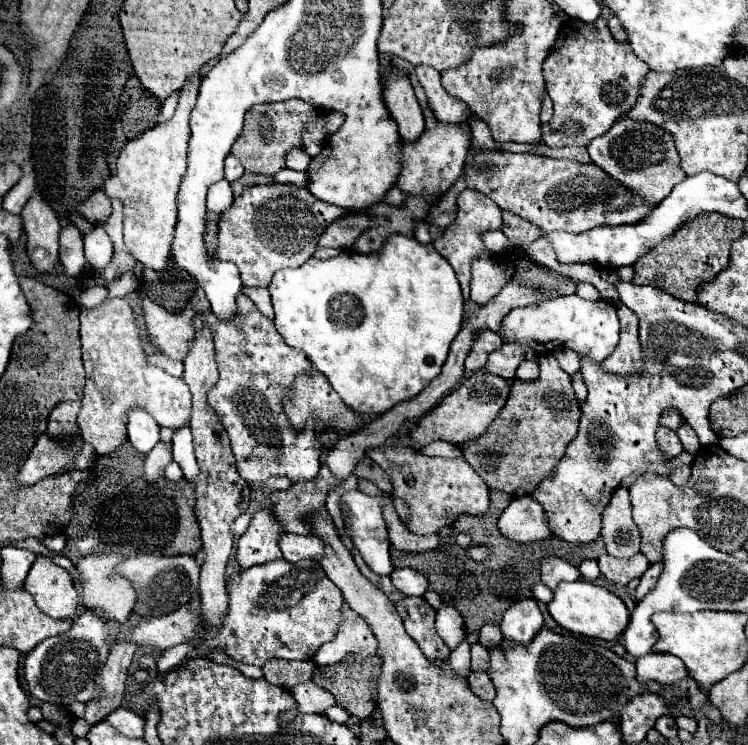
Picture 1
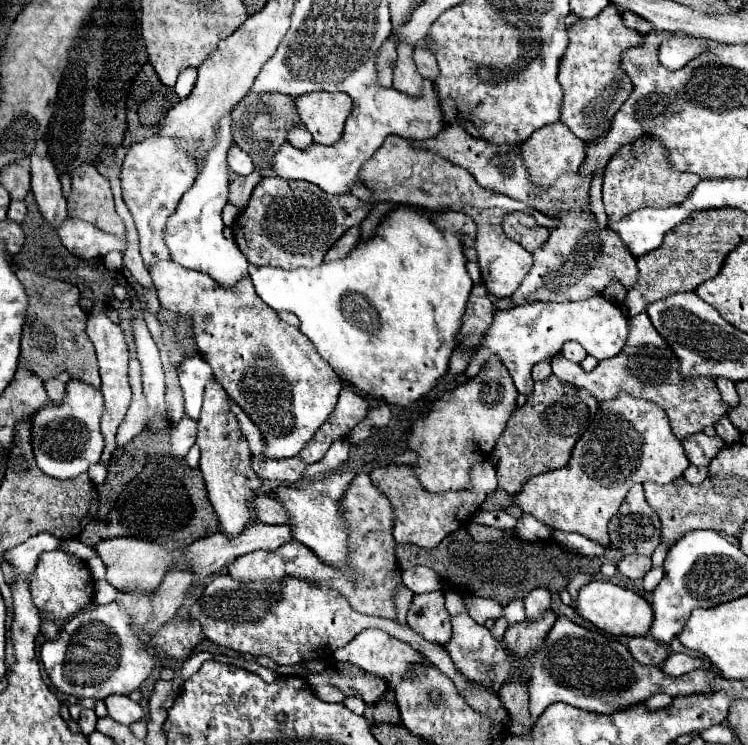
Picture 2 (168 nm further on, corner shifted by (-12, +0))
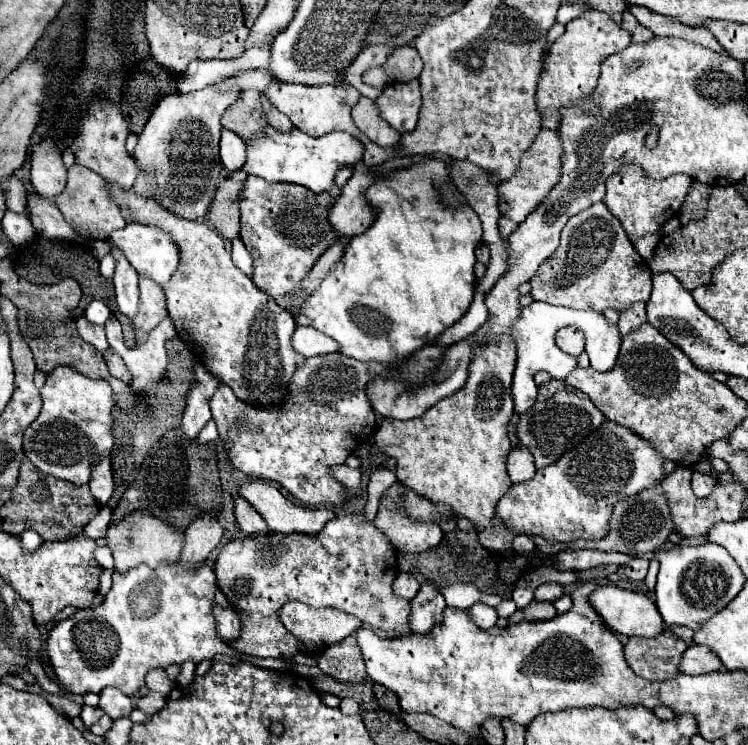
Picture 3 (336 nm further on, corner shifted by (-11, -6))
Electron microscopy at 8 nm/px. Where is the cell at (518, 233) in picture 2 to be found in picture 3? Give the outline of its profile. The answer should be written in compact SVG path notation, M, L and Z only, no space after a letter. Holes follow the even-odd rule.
M501 216L501 218L499 218L499 232L501 232L501 238L507 240L509 234L513 234L513 230L517 230L517 226L519 226L517 222L509 220L507 216Z

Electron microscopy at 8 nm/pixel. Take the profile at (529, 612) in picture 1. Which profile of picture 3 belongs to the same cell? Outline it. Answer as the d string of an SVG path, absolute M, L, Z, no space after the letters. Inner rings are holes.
M541 584L535 590L537 602L555 602L561 596L563 596L563 586L559 586L559 584Z

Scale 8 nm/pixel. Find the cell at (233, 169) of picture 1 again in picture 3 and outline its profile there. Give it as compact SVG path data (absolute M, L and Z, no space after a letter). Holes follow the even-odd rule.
M229 130L221 134L221 164L229 172L237 172L245 166L245 142Z

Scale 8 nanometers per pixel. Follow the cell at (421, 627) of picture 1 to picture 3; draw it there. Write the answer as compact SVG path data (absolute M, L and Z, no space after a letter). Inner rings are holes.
M423 584L419 594L411 600L409 614L411 632L427 636L433 630L433 626L443 622L443 610L445 610L443 596L431 584Z

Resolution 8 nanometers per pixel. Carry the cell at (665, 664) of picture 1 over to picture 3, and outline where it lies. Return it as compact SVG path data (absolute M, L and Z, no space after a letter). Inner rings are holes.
M689 646L679 662L679 672L683 674L709 674L709 672L717 672L723 670L723 664L719 662L719 658L715 658L715 654L711 654L711 650L707 650L705 646Z

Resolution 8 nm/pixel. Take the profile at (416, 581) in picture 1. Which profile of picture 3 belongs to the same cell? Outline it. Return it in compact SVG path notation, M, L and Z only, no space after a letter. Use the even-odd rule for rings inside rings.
M401 572L401 574L397 576L397 580L393 582L393 588L395 588L395 594L397 594L397 596L401 596L401 598L405 598L405 600L411 600L411 598L419 592L421 584L419 584L419 580L417 580L413 574Z

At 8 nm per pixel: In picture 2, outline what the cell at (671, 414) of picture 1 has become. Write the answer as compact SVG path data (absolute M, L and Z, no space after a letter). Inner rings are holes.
M646 312L630 318L628 340L618 356L598 362L598 366L592 372L584 372L580 364L570 362L562 354L558 354L556 358L552 358L552 372L564 382L588 390L600 402L612 400L620 392L654 402L670 418L672 432L676 434L678 440L684 440L686 436L702 432L706 426L714 426L724 414L732 410L732 406L722 402L722 396L712 378L698 376L692 380L684 380L680 376L680 368L674 352L668 350L666 340L656 332ZM644 348L658 348L658 350L644 350Z

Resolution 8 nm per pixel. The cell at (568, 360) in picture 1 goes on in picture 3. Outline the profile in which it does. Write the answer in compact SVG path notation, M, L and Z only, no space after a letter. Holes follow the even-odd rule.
M563 328L563 330L559 330L559 334L557 334L557 346L563 350L563 352L567 352L567 354L571 354L573 358L577 358L581 352L583 352L583 346L585 346L585 342L583 342L583 334L579 334L579 330L575 330L575 328Z

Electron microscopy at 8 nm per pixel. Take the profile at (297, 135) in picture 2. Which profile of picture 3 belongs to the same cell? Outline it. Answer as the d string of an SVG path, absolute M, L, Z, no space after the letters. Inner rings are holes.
M263 96L263 108L265 108L265 114L267 114L269 124L271 124L277 132L289 134L289 132L293 132L293 130L295 130L295 126L291 124L291 120L289 120L285 114L281 114L275 106L271 106L271 102L267 102L267 98L265 98L265 96Z

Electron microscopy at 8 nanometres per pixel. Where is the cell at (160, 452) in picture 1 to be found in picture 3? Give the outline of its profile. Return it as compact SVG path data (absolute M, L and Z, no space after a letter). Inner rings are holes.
M197 366L195 380L199 382L199 386L191 388L187 396L187 408L183 414L183 422L181 422L183 438L189 442L193 442L197 434L201 432L201 428L211 420L209 400L211 400L211 394L215 392L215 386L219 386L219 380L205 366Z

